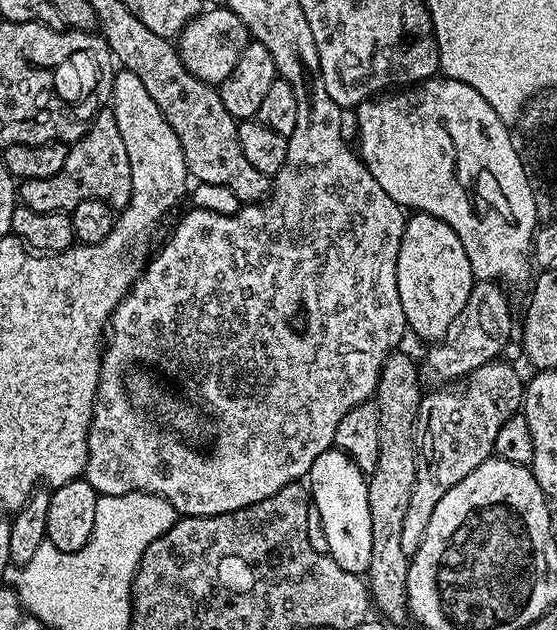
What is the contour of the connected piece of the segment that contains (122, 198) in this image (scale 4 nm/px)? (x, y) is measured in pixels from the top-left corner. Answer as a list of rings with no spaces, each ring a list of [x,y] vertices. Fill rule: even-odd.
[[[109,109],[100,111],[91,128],[76,143],[70,144],[67,163],[61,165],[61,173],[44,179],[22,180],[17,187],[17,199],[22,206],[41,214],[69,213],[86,199],[104,199],[116,209],[126,207],[131,200],[131,170],[125,141],[121,141],[121,132],[117,130],[117,117],[113,117]]]

